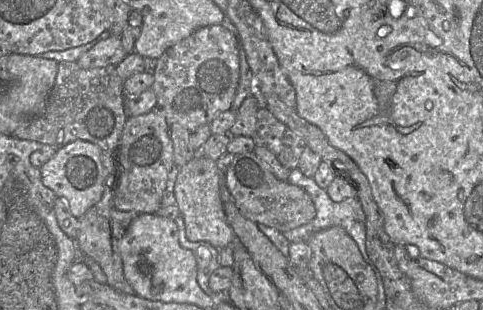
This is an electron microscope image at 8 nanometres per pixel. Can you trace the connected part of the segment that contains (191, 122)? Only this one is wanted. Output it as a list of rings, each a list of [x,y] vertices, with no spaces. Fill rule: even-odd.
[[[222,24],[199,28],[157,59],[153,77],[152,88],[157,97],[157,108],[164,114],[169,126],[178,123],[192,132],[202,125],[210,125],[218,114],[232,108],[240,77],[238,40]]]

